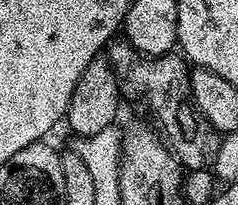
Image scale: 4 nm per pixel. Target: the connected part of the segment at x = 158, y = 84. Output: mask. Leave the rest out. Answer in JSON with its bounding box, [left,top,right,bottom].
[104,37,216,171]

